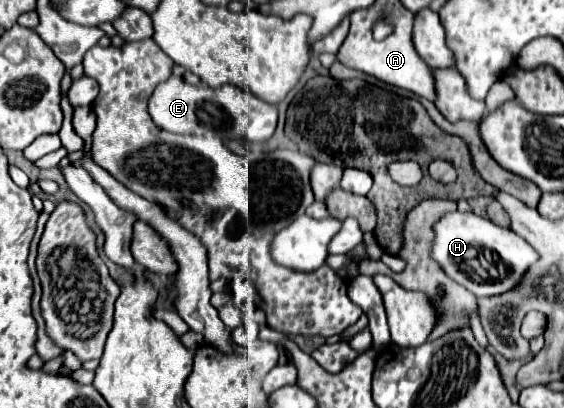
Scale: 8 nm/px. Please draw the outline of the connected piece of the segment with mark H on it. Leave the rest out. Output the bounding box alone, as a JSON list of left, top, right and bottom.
[431,212,539,298]

